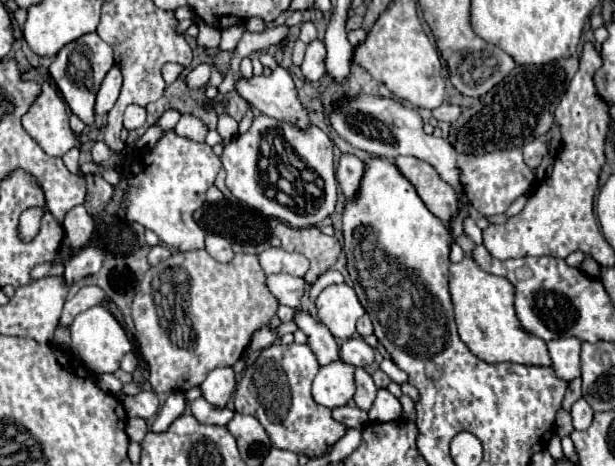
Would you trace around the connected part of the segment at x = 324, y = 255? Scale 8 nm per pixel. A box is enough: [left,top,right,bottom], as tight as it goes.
[275,222,341,290]

